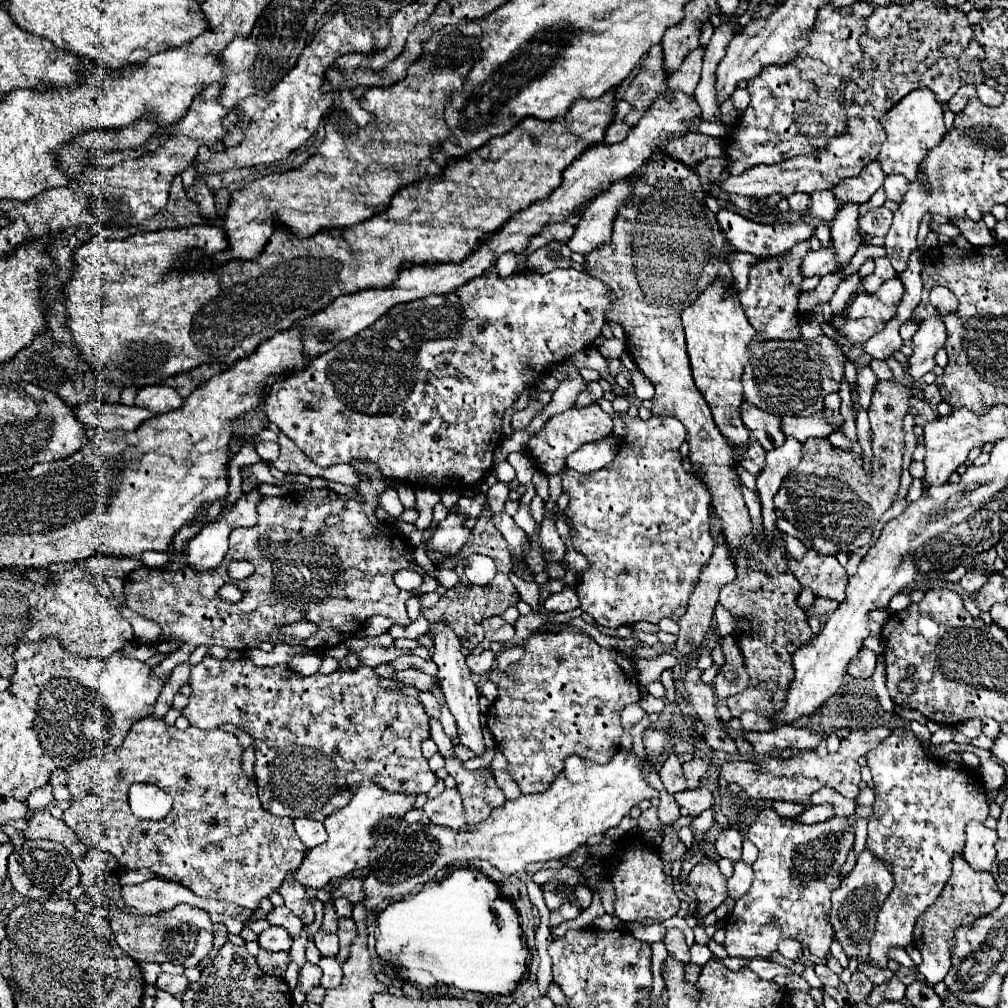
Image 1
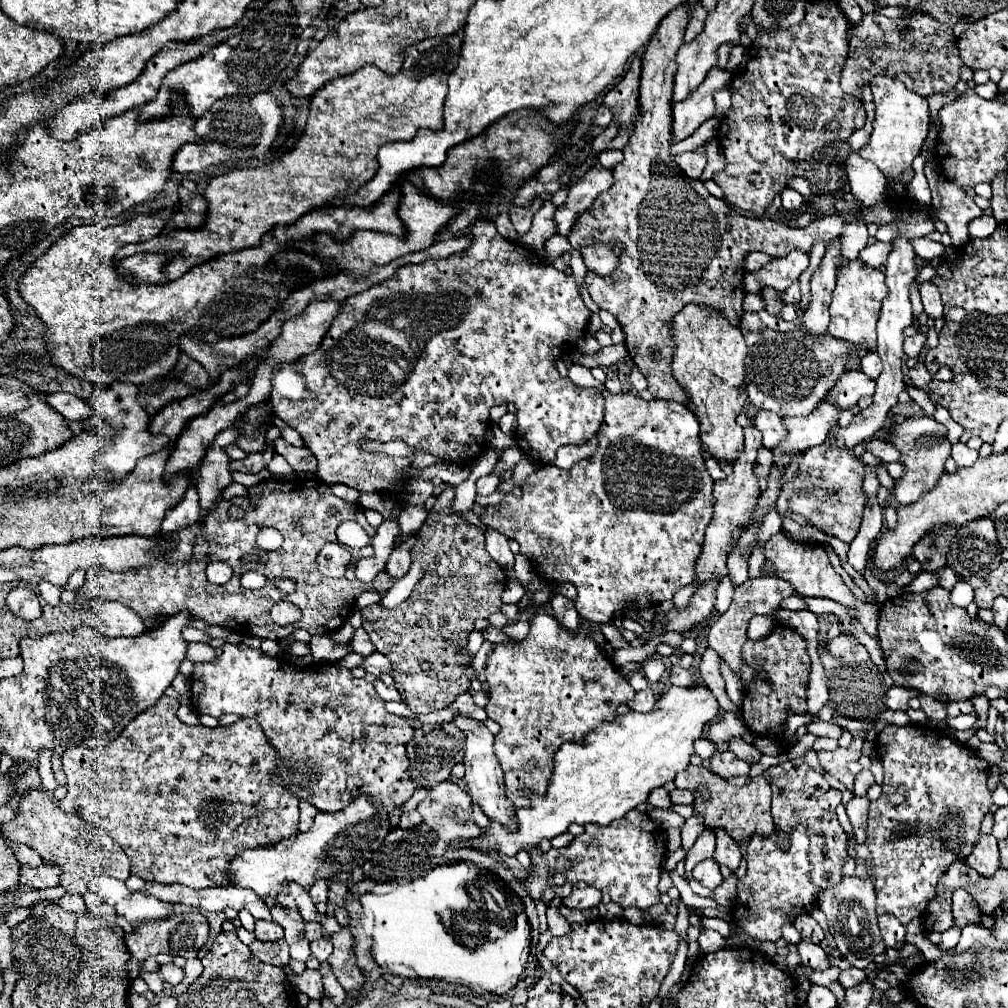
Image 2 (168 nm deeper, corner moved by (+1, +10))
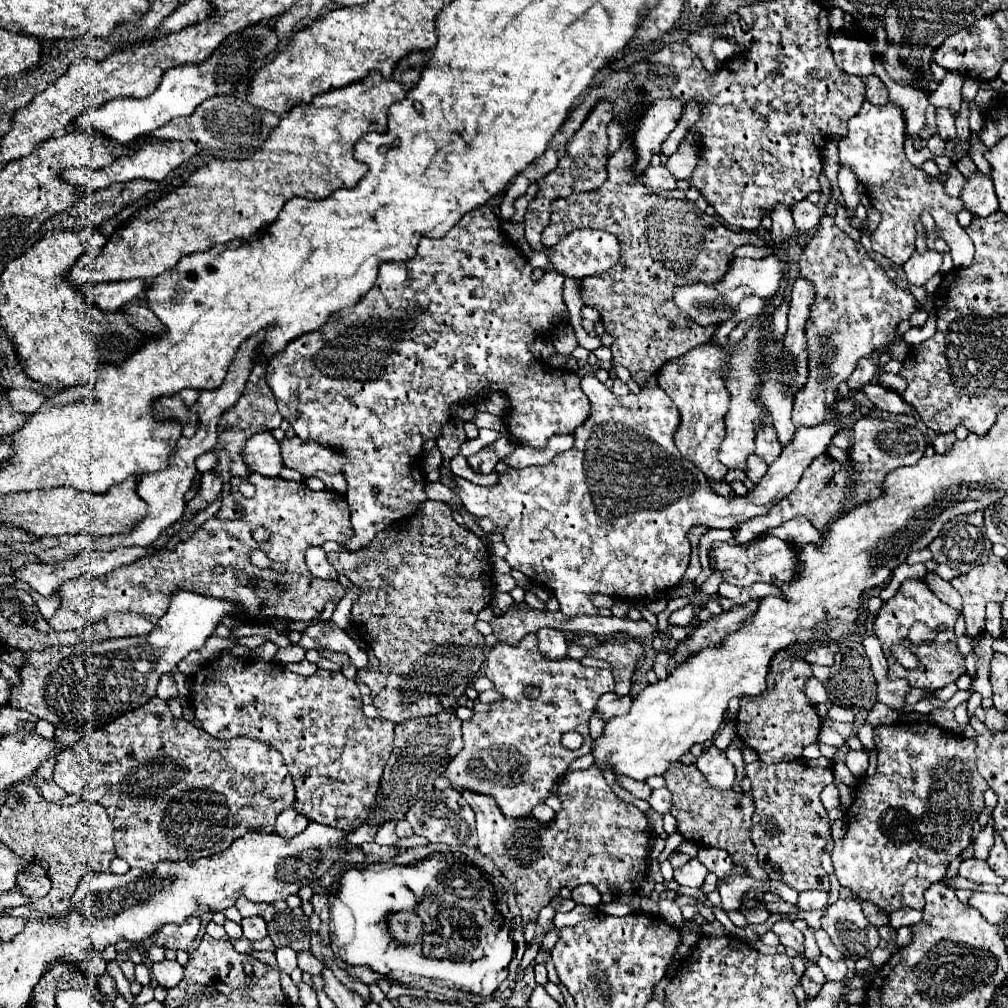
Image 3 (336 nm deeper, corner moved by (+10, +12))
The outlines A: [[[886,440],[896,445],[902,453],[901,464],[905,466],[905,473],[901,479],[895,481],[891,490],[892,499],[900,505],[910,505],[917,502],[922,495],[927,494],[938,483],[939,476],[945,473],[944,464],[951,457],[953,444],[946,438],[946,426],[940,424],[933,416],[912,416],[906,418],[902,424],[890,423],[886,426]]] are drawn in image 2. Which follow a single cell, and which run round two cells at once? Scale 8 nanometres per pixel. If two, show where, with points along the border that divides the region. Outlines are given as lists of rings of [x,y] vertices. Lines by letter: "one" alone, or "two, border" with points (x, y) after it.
A: one

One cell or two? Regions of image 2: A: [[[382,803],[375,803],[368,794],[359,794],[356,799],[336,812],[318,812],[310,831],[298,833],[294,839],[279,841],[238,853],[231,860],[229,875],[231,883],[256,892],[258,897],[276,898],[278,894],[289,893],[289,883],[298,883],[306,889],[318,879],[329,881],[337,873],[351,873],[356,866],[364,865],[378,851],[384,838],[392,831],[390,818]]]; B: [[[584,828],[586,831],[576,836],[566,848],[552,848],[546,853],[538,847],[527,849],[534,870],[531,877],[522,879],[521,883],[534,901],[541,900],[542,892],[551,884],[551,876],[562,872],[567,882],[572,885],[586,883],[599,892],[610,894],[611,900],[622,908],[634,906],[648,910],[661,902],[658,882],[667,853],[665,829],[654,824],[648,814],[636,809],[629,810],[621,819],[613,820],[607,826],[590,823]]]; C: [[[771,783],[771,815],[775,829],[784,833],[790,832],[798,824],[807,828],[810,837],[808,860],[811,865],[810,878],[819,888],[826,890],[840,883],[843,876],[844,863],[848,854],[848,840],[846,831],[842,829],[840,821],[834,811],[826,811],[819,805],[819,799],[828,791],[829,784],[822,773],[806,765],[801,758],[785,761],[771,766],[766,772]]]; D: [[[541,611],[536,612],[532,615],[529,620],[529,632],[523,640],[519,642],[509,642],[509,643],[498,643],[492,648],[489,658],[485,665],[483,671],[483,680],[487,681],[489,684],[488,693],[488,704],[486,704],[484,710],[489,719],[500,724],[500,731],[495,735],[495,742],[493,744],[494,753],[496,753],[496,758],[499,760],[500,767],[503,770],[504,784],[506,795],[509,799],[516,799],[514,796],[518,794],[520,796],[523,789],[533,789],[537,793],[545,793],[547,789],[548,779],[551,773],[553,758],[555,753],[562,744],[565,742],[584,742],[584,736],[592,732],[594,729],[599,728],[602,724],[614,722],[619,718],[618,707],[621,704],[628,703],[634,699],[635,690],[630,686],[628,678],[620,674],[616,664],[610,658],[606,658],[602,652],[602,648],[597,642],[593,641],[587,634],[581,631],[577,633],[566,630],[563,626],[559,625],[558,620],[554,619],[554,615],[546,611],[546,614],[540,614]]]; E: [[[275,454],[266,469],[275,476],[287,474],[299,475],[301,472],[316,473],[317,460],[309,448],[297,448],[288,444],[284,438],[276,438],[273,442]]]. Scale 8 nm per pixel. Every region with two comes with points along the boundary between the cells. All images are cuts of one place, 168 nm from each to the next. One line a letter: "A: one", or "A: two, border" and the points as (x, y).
A: one
B: one
C: one
D: one
E: two, border (275, 453), (278, 453), (285, 460), (294, 473)

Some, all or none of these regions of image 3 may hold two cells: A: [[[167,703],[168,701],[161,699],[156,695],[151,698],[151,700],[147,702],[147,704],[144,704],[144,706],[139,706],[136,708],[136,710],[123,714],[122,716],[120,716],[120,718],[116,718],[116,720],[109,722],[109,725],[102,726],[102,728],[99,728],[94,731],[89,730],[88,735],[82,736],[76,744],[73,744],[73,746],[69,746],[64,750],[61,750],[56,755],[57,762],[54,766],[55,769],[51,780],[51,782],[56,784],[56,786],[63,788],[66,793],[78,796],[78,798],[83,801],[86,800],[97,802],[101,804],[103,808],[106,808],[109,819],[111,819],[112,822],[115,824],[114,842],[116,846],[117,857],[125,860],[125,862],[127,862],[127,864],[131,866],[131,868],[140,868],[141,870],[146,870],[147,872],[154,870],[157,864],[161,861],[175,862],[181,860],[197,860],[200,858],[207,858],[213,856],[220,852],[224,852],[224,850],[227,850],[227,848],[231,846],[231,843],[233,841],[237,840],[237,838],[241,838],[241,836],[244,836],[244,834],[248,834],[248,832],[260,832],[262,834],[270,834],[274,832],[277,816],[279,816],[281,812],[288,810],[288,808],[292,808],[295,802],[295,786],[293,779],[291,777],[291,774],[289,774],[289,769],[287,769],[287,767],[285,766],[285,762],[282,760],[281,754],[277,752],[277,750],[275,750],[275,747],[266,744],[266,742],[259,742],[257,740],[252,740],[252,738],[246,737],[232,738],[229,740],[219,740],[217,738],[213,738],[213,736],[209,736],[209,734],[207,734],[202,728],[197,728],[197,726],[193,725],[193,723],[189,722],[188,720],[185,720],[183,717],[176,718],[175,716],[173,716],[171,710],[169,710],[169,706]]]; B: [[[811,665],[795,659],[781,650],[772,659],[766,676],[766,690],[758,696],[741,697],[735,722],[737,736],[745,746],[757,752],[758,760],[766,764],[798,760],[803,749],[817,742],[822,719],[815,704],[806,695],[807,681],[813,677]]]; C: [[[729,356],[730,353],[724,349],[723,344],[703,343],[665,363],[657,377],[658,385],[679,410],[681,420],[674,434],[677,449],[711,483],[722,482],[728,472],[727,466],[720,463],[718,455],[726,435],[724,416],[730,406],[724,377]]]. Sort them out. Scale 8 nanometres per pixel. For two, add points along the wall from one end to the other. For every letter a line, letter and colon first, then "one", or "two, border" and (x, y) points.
A: one
B: one
C: one

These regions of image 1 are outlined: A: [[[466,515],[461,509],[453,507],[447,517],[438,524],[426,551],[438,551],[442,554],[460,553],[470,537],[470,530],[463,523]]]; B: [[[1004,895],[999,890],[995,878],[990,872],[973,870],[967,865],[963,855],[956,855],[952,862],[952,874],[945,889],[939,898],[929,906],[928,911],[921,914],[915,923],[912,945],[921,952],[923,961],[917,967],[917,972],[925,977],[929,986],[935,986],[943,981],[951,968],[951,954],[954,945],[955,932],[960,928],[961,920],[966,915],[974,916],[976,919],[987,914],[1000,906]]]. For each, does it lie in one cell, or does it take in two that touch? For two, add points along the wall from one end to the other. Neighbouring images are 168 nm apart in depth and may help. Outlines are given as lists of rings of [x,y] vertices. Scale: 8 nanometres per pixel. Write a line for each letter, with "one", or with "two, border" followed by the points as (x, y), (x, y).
A: one
B: one

